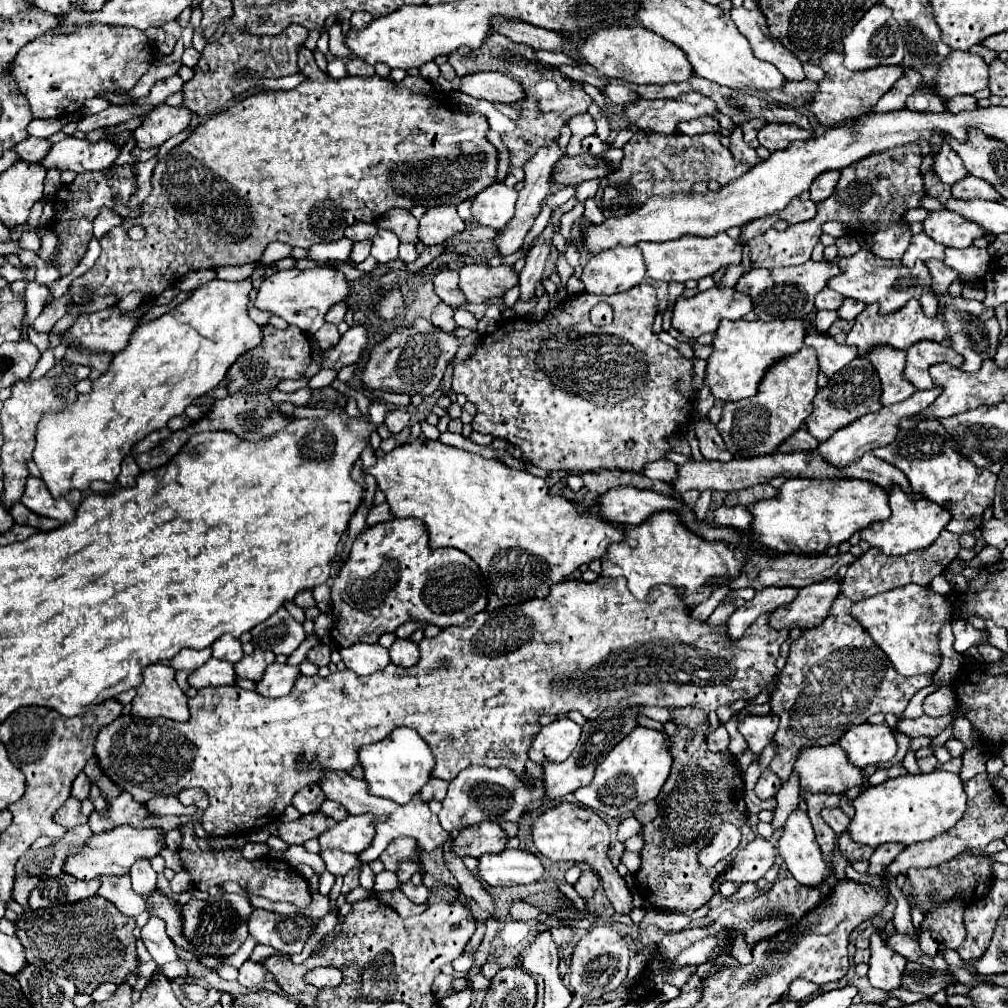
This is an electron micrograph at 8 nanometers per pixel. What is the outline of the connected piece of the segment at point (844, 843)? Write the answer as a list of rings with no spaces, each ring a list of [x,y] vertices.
[[[847,833],[839,835],[839,853],[849,861],[849,863],[855,863],[859,859],[869,859],[873,855],[873,847],[865,847],[865,845],[859,845],[859,843],[853,843],[849,839]]]

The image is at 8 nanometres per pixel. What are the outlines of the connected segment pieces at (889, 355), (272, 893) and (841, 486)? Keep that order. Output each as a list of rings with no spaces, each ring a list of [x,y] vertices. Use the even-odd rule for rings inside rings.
[[[877,347],[877,351],[869,351],[867,359],[877,369],[883,387],[881,405],[899,403],[917,391],[907,379],[903,379],[905,357],[905,351],[893,351],[893,347]]]
[[[185,823],[181,827],[181,847],[179,847],[179,857],[183,863],[183,869],[193,877],[193,885],[199,891],[207,891],[207,887],[215,885],[215,883],[223,883],[223,881],[237,881],[245,891],[251,891],[255,895],[267,897],[271,901],[287,901],[297,905],[299,909],[309,907],[311,903],[311,891],[307,881],[289,867],[289,863],[285,859],[277,859],[277,857],[261,857],[261,859],[245,859],[237,849],[225,849],[225,851],[201,851],[197,845],[197,835],[193,829],[193,823]]]
[[[787,479],[777,497],[749,507],[753,527],[749,527],[747,533],[753,543],[761,543],[779,553],[797,551],[801,555],[821,555],[827,547],[847,541],[869,523],[889,519],[891,509],[887,497],[885,489],[861,479]]]

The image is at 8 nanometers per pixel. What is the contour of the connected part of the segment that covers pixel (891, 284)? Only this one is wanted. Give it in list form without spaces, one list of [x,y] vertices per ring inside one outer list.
[[[859,249],[855,255],[835,257],[831,263],[841,267],[843,273],[835,275],[827,283],[827,287],[841,293],[843,297],[857,299],[865,305],[871,305],[877,301],[881,305],[881,313],[893,313],[901,309],[909,299],[919,299],[923,289],[933,289],[931,275],[927,267],[923,265],[923,261],[915,263],[913,267],[905,267],[901,261],[885,261],[885,259],[875,257],[875,253],[869,249]]]

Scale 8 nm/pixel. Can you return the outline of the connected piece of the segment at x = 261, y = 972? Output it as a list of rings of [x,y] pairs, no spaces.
[[[245,961],[239,969],[239,983],[245,987],[257,987],[265,981],[265,967],[255,961]]]

